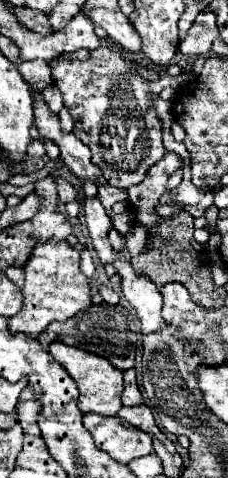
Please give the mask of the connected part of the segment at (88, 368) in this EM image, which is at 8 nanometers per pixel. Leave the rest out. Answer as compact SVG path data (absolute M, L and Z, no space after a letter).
M52 342L50 344L50 354L66 368L66 372L76 380L80 398L78 398L78 408L86 412L96 412L104 416L116 416L116 412L122 408L120 394L122 394L122 372L116 370L112 364L108 364L104 358L88 354L80 348L66 346L62 342Z

